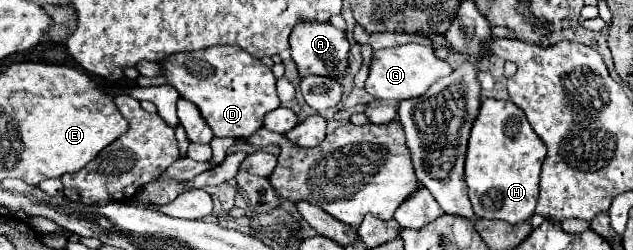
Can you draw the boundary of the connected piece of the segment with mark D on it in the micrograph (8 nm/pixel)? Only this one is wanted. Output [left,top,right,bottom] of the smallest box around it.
[161,45,281,137]

